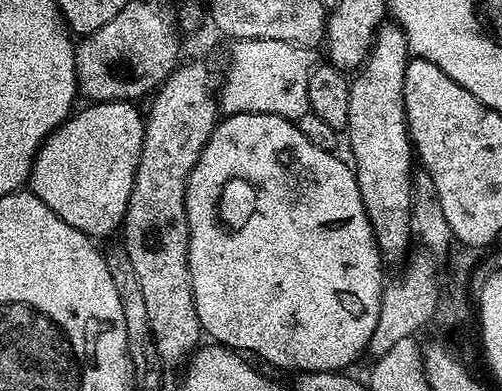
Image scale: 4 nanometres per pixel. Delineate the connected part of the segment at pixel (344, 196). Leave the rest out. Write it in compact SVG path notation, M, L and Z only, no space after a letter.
M232 113L219 120L214 126L208 143L202 149L202 158L196 166L197 176L202 176L206 185L214 189L186 190L186 214L190 220L190 243L186 261L190 267L191 294L195 299L196 314L199 316L201 332L211 342L228 349L259 353L266 361L293 371L342 371L357 359L369 346L372 333L376 331L376 319L380 319L382 302L383 254L378 248L374 228L366 214L360 195L358 178L349 164L346 165L333 152L318 150L298 130L295 122L280 115L267 113Z

